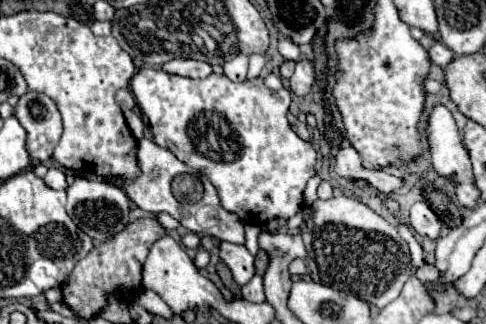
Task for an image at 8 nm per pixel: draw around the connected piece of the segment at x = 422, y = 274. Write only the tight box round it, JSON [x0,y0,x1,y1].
[416,263,440,285]

